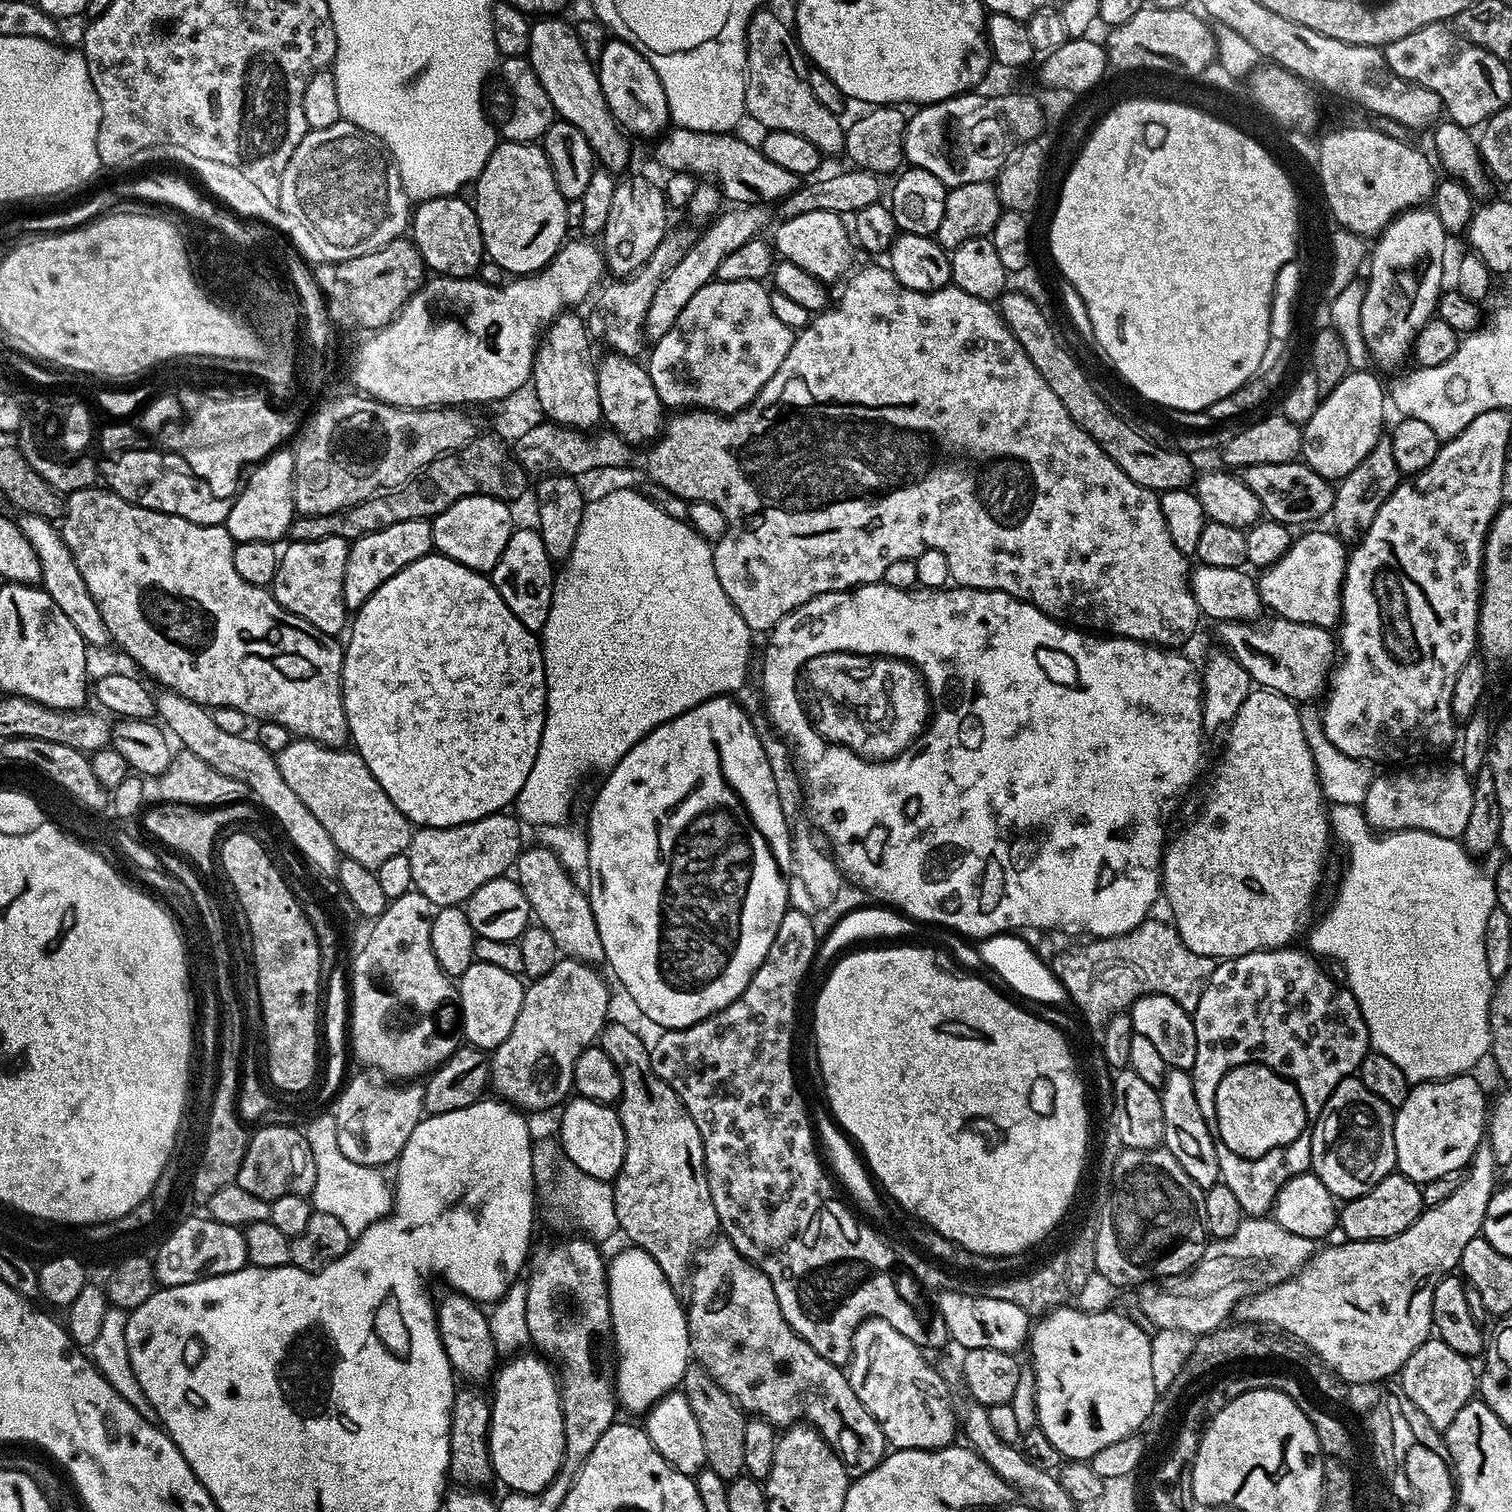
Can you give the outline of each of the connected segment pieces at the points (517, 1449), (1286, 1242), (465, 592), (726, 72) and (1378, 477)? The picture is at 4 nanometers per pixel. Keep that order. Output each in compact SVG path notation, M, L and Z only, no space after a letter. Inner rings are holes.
M528 1354L511 1357L505 1363L508 1365L495 1373L496 1389L490 1392L492 1421L488 1424L488 1449L495 1479L501 1480L505 1489L521 1494L542 1491L556 1477L564 1459L557 1373L547 1359L536 1354L524 1355Z
M1246 1218L1238 1226L1235 1236L1225 1240L1212 1240L1205 1247L1204 1257L1196 1263L1191 1272L1183 1276L1166 1276L1159 1282L1139 1285L1140 1306L1145 1314L1153 1320L1157 1329L1173 1328L1186 1331L1192 1337L1203 1336L1221 1327L1238 1305L1259 1292L1288 1280L1312 1258L1316 1250L1313 1240L1291 1234L1279 1227L1272 1218Z
M429 554L398 570L394 578L382 582L382 586L378 586L378 590L374 590L374 594L370 594L370 598L355 613L347 636L342 683L348 735L351 743L356 743L355 751L366 762L370 774L378 778L378 786L386 790L390 802L402 810L408 821L421 828L449 828L503 813L507 809L504 807L507 804L509 807L522 786L526 786L526 778L530 778L530 770L538 758L544 717L548 711L548 687L544 673L544 653L537 633L526 630L526 626L514 618L510 606L502 602L502 594L498 594L491 579L475 572L473 568L454 562L449 556Z
M616 4L616 12L612 12L612 16L604 16L604 12L600 12L595 19L599 20L613 37L634 46L634 50L638 50L638 54L642 54L642 58L646 58L646 62L654 66L654 74L658 74L662 82L662 90L666 90L668 114L675 127L699 132L731 133L735 129L732 127L740 119L745 119L744 77L748 67L748 47L746 46L748 24L740 24L740 16L736 16L736 12L724 12L724 16L720 16L724 24L712 24L712 36L708 36L708 28L700 24L700 52L656 52L652 44L644 44L644 40L636 36L636 28L632 28L632 24L624 20L624 12L620 12L620 4Z
M1381 438L1374 446L1374 450L1370 450L1370 454L1366 454L1366 458L1362 458L1362 462L1358 462L1358 466L1354 466L1354 470L1350 470L1350 474L1343 476L1335 485L1336 497L1332 503L1330 521L1332 520L1331 527L1336 535L1345 542L1359 541L1370 526L1370 522L1374 522L1374 514L1378 514L1386 498L1390 498L1393 490L1400 485L1401 479L1402 474L1398 470L1392 441Z

